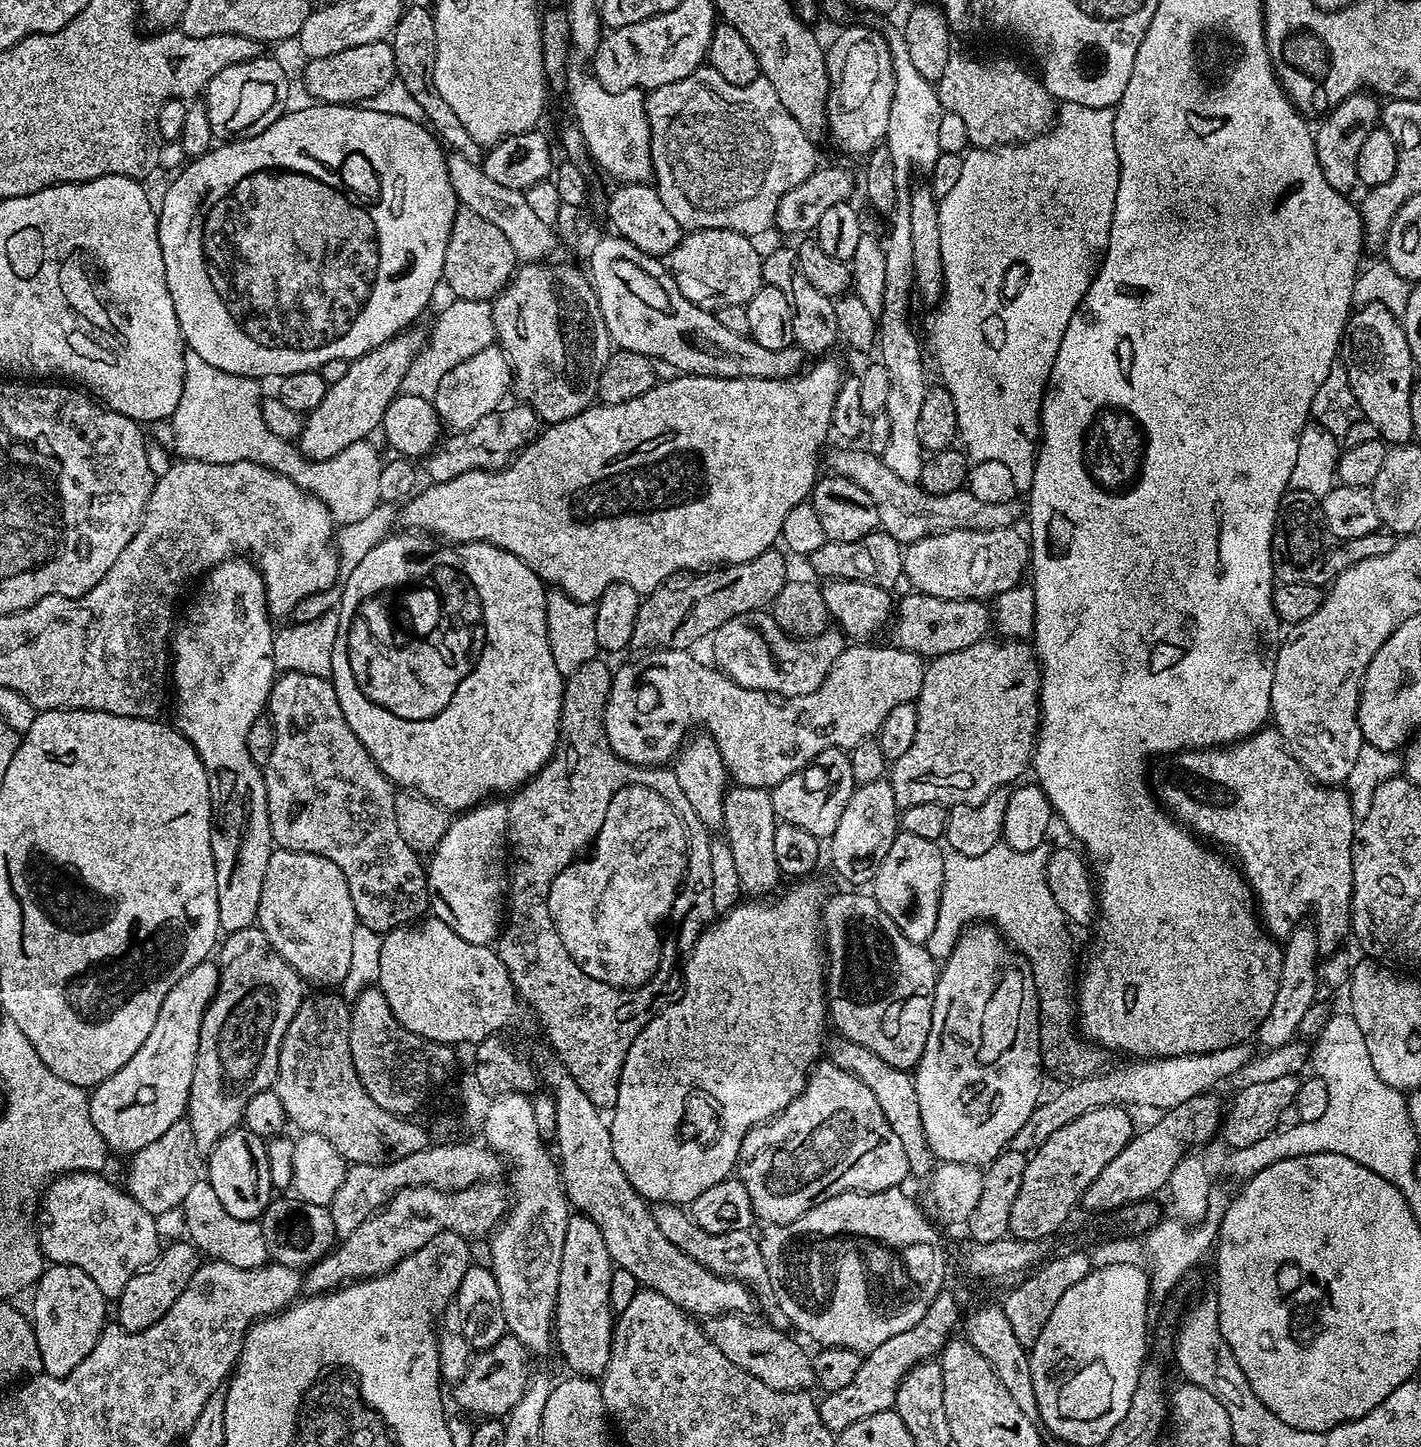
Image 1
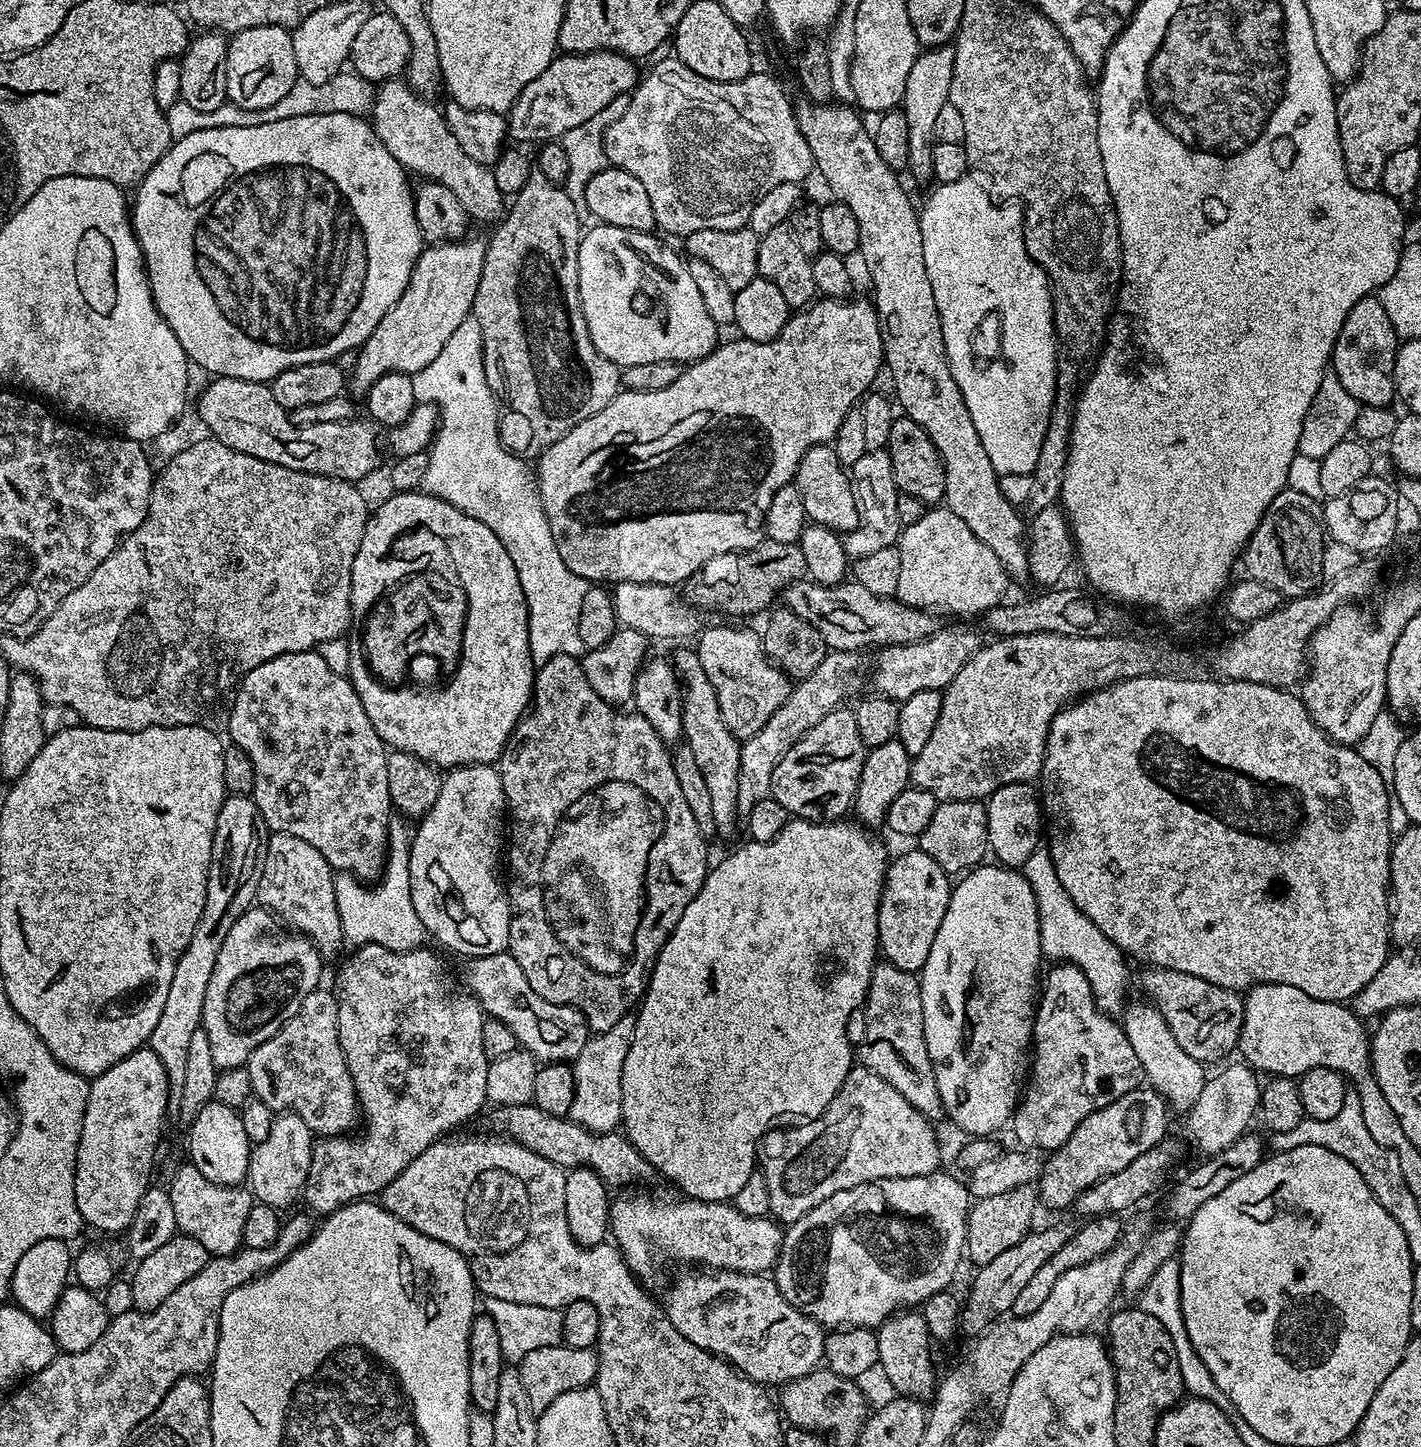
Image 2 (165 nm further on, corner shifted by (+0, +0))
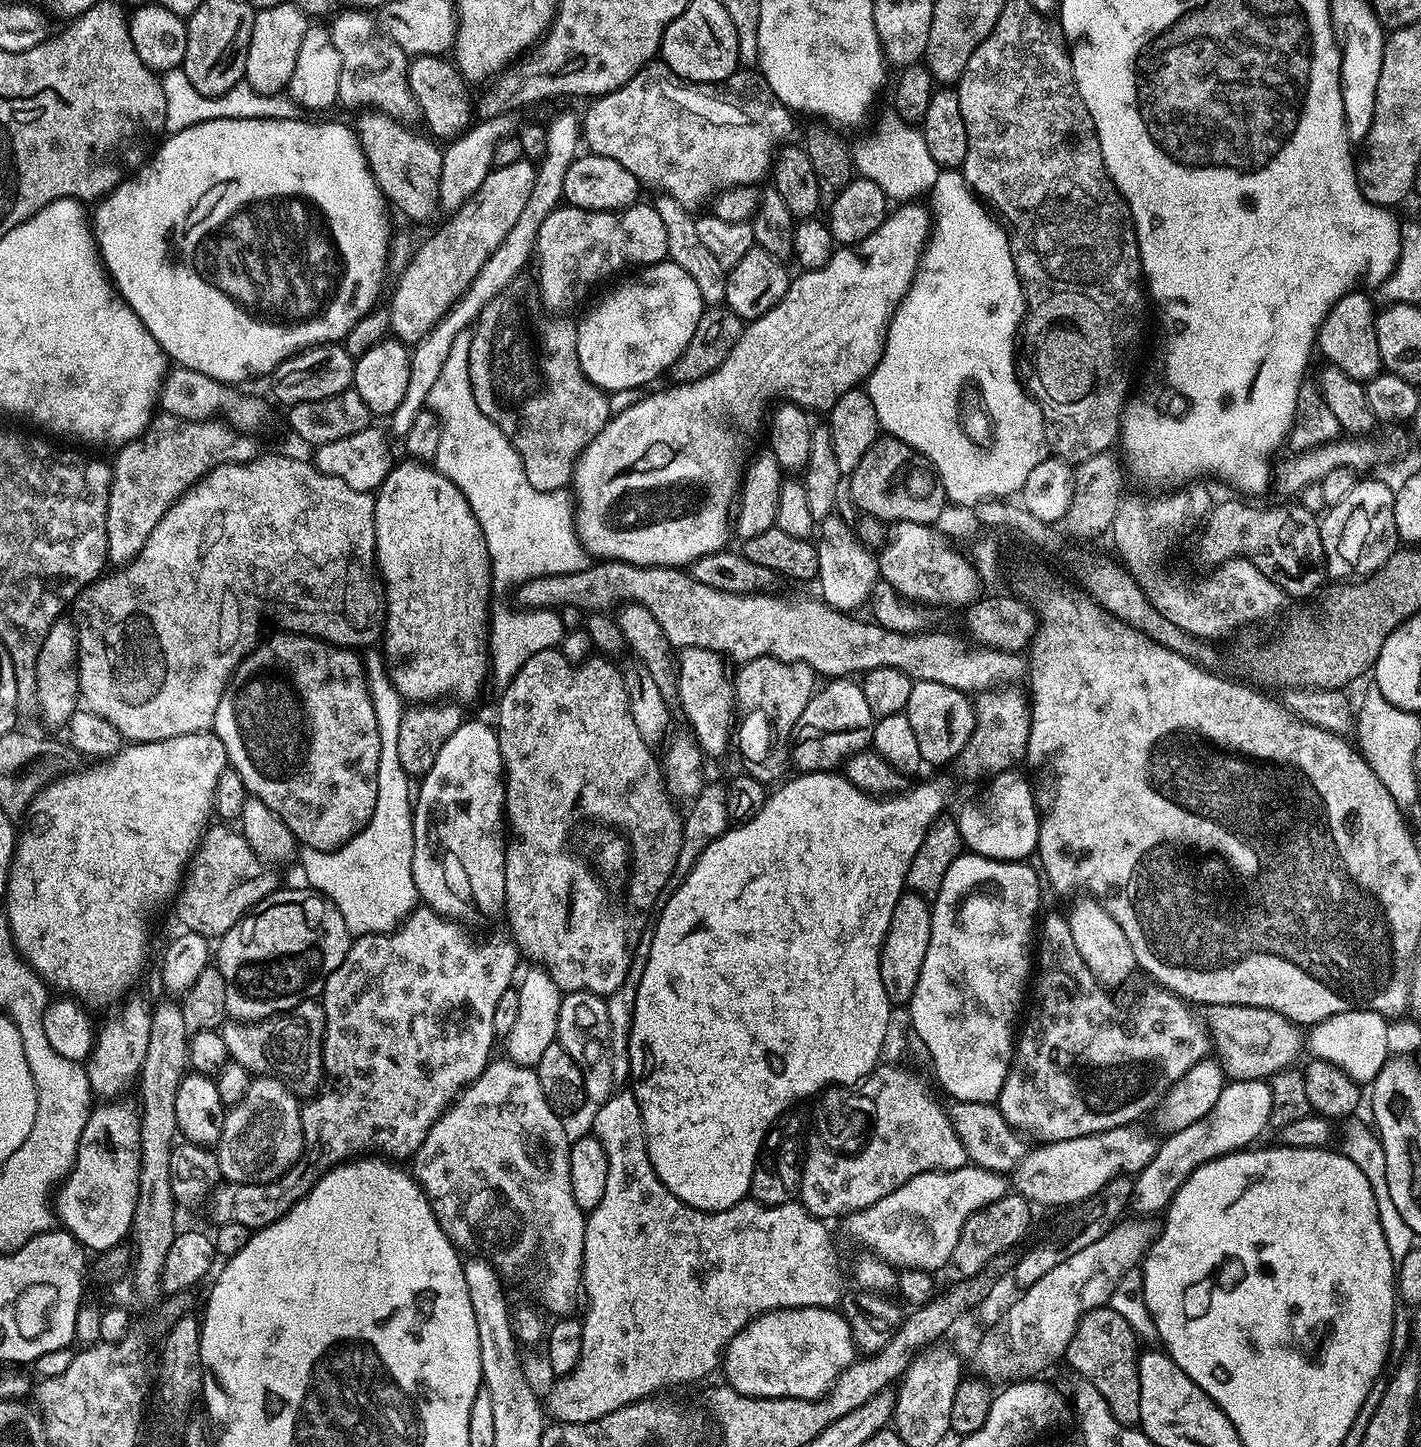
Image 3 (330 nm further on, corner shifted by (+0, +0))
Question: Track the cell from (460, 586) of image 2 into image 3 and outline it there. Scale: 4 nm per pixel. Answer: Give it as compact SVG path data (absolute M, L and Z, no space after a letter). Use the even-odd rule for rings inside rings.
M411 458L405 459L405 464L397 463L391 470L388 471L388 476L380 484L378 491L375 493L374 499L376 505L374 506L374 534L376 535L376 571L379 579L382 581L382 595L386 605L386 611L384 613L384 630L382 633L382 651L384 654L384 662L390 669L390 677L393 686L396 687L396 693L400 696L401 700L405 702L411 702L412 704L428 704L435 701L437 698L444 698L440 696L453 696L456 700L472 700L480 692L480 687L483 686L484 680L489 679L490 676L490 657L488 655L488 634L490 631L490 611L488 612L488 595L494 592L492 587L492 563L488 557L488 551L486 550L486 540L482 534L482 528L478 526L478 518L474 518L474 510L470 510L470 502L466 502L466 498L462 494L462 490L458 490L458 486L454 486L454 482L450 482L450 478L438 471L435 466L428 462L421 462L419 460L413 460Z

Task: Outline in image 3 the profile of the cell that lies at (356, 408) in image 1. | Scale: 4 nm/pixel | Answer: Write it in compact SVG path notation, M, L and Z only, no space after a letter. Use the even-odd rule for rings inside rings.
M527 158L518 162L510 162L510 166L492 168L486 182L482 182L482 186L478 186L478 190L474 190L470 199L457 212L451 213L445 219L448 221L421 248L417 247L413 251L412 259L404 265L399 273L399 276L401 275L400 281L397 282L396 289L392 292L392 301L387 301L386 304L388 327L395 339L409 346L419 343L430 334L435 328L435 324L447 314L450 308L462 298L463 292L477 277L486 260L502 245L502 240L513 229L514 222L518 220L521 211L525 209L526 202L529 201L530 190L534 187L536 170L537 165Z

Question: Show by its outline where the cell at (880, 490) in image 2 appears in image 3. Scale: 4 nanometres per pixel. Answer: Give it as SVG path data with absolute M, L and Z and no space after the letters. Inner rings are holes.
M829 518L823 521L824 544L816 544L818 550L818 574L816 580L820 584L819 595L823 603L829 608L841 613L852 614L855 608L860 608L869 603L872 595L872 587L878 579L878 560L864 549L864 544L856 540L854 533L848 529L844 520ZM824 595L824 596L823 596Z

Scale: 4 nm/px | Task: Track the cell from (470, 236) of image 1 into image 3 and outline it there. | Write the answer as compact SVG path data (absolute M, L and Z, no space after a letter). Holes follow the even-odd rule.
M364 110L357 116L360 117L354 125L354 133L368 163L368 173L374 178L385 201L412 220L428 220L437 215L443 151L439 147L436 149L427 135L424 137L411 132L407 123L390 118L384 112Z

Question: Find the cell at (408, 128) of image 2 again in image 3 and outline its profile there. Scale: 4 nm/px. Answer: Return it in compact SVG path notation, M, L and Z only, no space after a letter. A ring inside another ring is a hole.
M340 10L331 17L328 33L338 50L341 70L338 74L338 100L355 110L384 112L401 122L415 121L418 109L408 89L407 67L409 59L397 44L378 31L378 24L364 10Z

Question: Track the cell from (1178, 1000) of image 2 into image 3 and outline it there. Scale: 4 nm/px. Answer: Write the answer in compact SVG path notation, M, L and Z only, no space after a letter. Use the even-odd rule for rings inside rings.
M1210 1004L1202 1012L1202 1019L1208 1029L1209 1039L1215 1057L1223 1066L1225 1075L1231 1080L1268 1080L1277 1073L1287 1071L1304 1051L1306 1040L1301 1027L1277 1011L1266 1007L1238 1006L1237 1004Z

